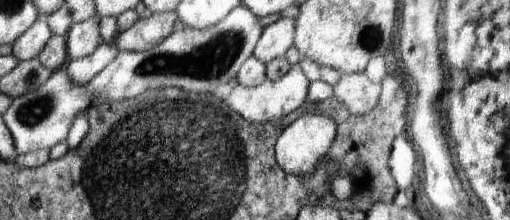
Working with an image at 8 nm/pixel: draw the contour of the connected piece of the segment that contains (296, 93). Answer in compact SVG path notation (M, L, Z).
M300 64L291 65L289 72L278 80L266 79L255 87L237 85L231 90L227 102L232 110L235 110L244 120L252 124L264 124L280 120L291 115L308 100L308 87L310 82L302 74Z

